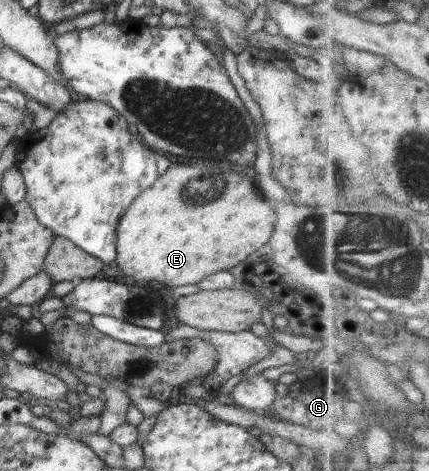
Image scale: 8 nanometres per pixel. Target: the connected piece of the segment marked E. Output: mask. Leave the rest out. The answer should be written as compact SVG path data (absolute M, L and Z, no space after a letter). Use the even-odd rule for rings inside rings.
M205 157L186 160L185 164L173 163L152 187L145 189L131 203L116 229L117 257L114 261L123 275L151 286L195 285L219 271L236 267L247 255L269 241L277 219L271 203L257 189L247 189L247 177L241 177L241 173L234 172L231 166L227 159Z

